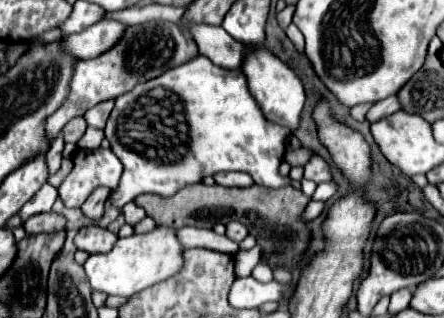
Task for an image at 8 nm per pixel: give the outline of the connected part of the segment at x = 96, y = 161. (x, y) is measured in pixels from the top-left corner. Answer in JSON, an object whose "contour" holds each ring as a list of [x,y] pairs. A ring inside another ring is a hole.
{"contour":[[[77,150],[73,156],[73,170],[59,186],[59,198],[67,208],[79,208],[99,186],[113,192],[119,184],[121,170],[123,166],[111,150]]]}

